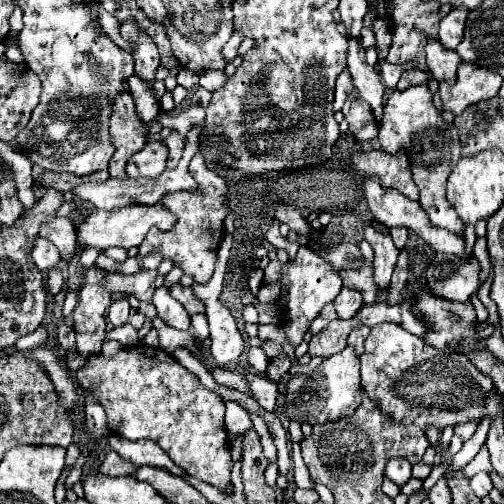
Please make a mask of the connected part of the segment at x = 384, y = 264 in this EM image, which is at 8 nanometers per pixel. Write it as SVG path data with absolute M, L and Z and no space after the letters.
M370 225L364 227L364 237L374 249L374 277L376 277L376 285L380 285L380 289L384 289L384 285L390 283L390 277L392 277L392 271L396 267L396 259L398 259L400 251L392 243L390 235L380 235Z

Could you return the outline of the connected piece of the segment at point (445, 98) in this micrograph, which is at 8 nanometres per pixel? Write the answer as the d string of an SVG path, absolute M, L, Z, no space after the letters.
M462 63L458 67L458 81L454 87L440 83L440 99L444 111L460 115L468 105L498 95L502 77L494 71L476 67L472 63Z

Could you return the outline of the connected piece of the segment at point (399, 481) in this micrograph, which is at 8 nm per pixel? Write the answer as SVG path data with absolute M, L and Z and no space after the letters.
M402 457L390 459L386 465L386 477L390 481L394 481L398 487L402 487L412 477L412 463Z

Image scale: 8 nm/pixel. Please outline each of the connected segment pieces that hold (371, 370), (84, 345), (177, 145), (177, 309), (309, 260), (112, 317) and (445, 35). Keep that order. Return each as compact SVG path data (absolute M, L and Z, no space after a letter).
M396 323L372 327L360 363L362 387L368 397L376 401L384 415L406 427L420 425L420 429L426 429L428 425L436 425L444 429L470 419L482 419L484 401L494 391L492 379L484 377L468 357L460 357L454 351L438 351Z
M100 267L84 269L82 273L82 289L78 293L78 305L72 313L76 345L78 353L84 357L100 353L104 343L104 311L110 305L110 293L104 289L102 281L108 271Z
M172 133L172 135L166 139L166 145L168 145L168 151L170 151L168 161L166 161L166 167L168 167L168 169L172 169L172 167L176 167L176 165L178 165L180 157L182 157L184 141L182 141L182 137L180 137L178 133Z
M158 287L152 295L152 303L158 311L158 317L170 325L170 327L176 327L176 329L182 329L186 331L190 327L190 317L186 313L186 309L182 307L182 303L178 303L176 299L170 297L168 289L166 287Z
M300 245L296 261L290 263L290 265L284 265L284 267L278 265L276 249L274 247L268 251L268 257L270 257L270 263L264 269L264 283L280 281L282 285L288 287L290 301L288 301L288 311L282 317L282 327L284 327L286 339L294 347L298 347L302 343L302 339L304 339L304 333L308 331L308 323L320 313L320 309L326 303L330 303L330 301L336 299L336 295L342 289L342 281L340 281L340 275L336 273L336 269L332 269L332 265L328 265L328 261L324 261L324 257L320 257L308 245Z
M116 299L110 309L108 309L108 321L114 325L114 327L122 327L126 325L130 319L130 305L128 305L128 299Z
M456 7L440 21L440 43L446 49L456 49L458 43L462 41L462 31L464 31L466 17L468 17L468 9Z

